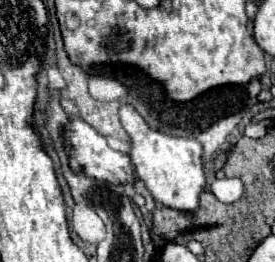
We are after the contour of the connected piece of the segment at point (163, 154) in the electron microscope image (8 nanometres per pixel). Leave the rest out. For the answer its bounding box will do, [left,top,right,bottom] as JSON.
[120,106,206,214]

